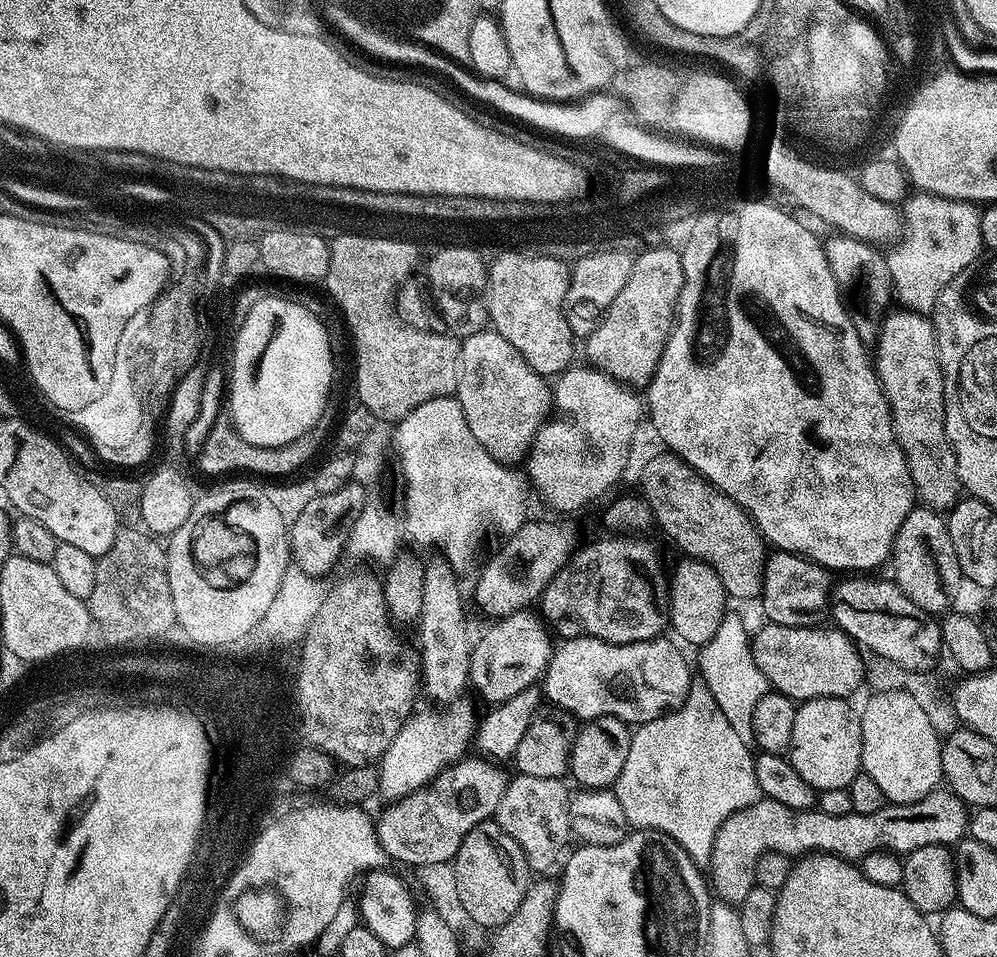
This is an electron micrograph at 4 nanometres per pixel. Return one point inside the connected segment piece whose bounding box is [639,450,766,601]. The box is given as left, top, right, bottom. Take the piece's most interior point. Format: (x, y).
(707, 525)

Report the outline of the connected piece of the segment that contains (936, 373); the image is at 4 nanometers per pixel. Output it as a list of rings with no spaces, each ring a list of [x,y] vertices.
[[[895,310],[889,311],[885,315],[884,319],[880,321],[880,330],[876,334],[874,341],[874,367],[876,369],[876,376],[880,379],[880,385],[884,387],[884,396],[888,400],[888,405],[892,411],[892,429],[896,435],[896,441],[898,446],[902,450],[902,454],[906,458],[906,466],[910,470],[910,478],[914,482],[916,487],[916,495],[919,503],[926,508],[932,508],[935,512],[944,514],[951,510],[956,505],[957,500],[961,499],[962,489],[960,487],[960,479],[958,478],[958,462],[956,461],[956,455],[954,450],[950,446],[948,441],[948,435],[946,434],[946,410],[944,409],[944,371],[940,368],[941,357],[936,349],[936,330],[935,327],[927,315],[921,315],[918,312],[909,310]]]

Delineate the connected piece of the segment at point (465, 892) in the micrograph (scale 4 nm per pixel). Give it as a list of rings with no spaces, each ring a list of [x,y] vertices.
[[[492,818],[474,826],[466,834],[455,856],[453,870],[457,878],[458,895],[462,898],[462,910],[468,915],[469,921],[480,928],[495,930],[502,927],[516,913],[524,895],[528,893],[530,869],[522,854],[522,846],[518,846],[518,842],[514,842],[514,838],[510,838],[510,834],[506,834],[506,830],[502,830],[502,826]]]

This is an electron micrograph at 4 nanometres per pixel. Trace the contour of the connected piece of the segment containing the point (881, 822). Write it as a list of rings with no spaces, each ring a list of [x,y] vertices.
[[[937,790],[931,792],[926,798],[922,798],[916,804],[890,804],[885,803],[882,810],[875,814],[858,814],[851,812],[842,818],[834,818],[834,814],[822,814],[819,810],[804,811],[791,809],[781,802],[761,798],[755,804],[744,808],[741,812],[735,812],[716,831],[710,869],[710,880],[720,891],[719,899],[723,903],[738,906],[750,894],[750,890],[756,884],[756,863],[762,854],[777,852],[786,854],[789,858],[799,858],[805,854],[825,852],[828,856],[837,856],[849,862],[859,862],[866,854],[871,852],[895,852],[907,854],[918,850],[922,846],[934,846],[942,844],[955,846],[965,839],[968,830],[969,805],[958,799],[951,790]]]

